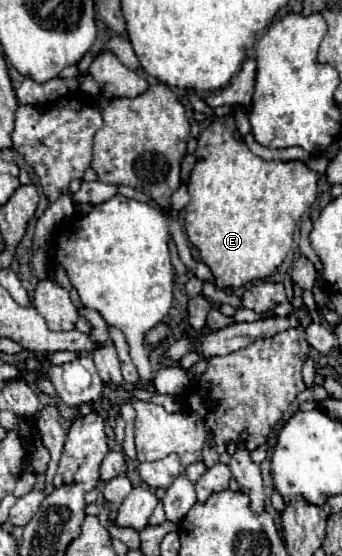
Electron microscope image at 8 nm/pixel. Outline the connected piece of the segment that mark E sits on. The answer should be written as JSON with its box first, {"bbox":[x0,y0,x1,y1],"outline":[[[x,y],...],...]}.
{"bbox":[185,116,317,288],"outline":[[[233,116],[217,118],[205,128],[197,138],[197,164],[187,184],[191,202],[185,208],[185,230],[189,242],[199,250],[201,262],[211,268],[217,288],[241,288],[251,280],[269,278],[291,250],[297,220],[317,198],[317,174],[313,170],[303,162],[265,162],[251,154],[243,142],[235,140],[233,130]]]}

